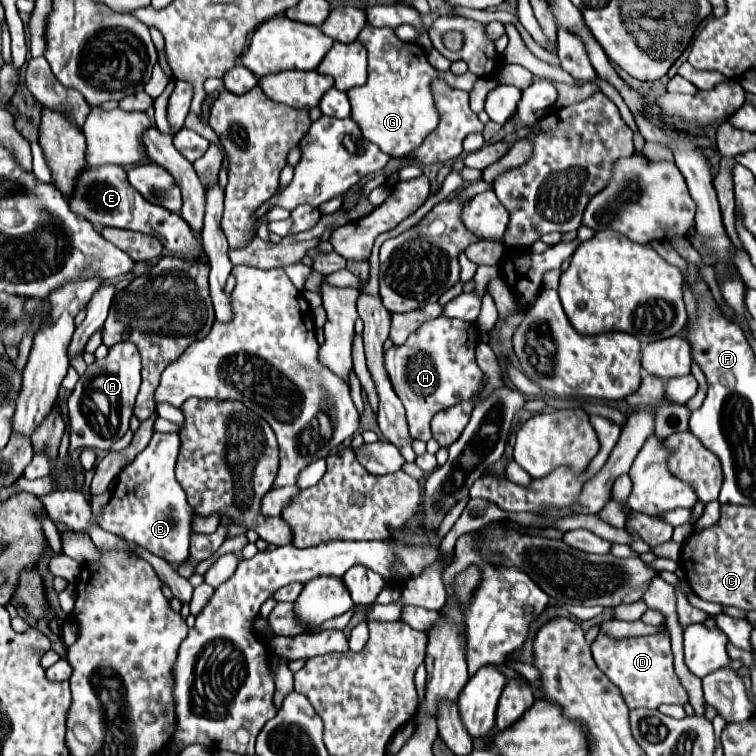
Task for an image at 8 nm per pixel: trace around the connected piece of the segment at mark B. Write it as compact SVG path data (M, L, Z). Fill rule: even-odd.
M154 433L148 447L136 455L136 459L118 475L118 483L112 491L112 499L104 507L100 527L144 547L152 555L166 559L168 563L182 563L188 559L190 521L192 507L186 501L186 493L174 477L174 465L180 449L178 433Z

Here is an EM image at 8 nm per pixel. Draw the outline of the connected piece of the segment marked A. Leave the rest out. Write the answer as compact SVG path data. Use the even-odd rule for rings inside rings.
M122 341L114 345L112 351L102 361L94 361L88 365L86 373L80 377L76 389L68 397L68 415L70 415L70 445L68 453L78 447L104 449L108 451L118 439L128 431L128 423L132 417L134 401L140 389L140 355L136 353L136 345L130 341ZM98 413L114 413L98 425Z

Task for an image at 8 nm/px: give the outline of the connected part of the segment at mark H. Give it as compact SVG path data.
M436 317L424 323L418 333L412 333L404 345L394 345L384 353L384 367L396 395L406 407L406 419L414 439L432 439L430 421L438 411L464 403L480 393L484 373L476 363L476 345L478 333L472 323Z

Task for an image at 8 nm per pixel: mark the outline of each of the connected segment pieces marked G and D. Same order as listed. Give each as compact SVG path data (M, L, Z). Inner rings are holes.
M366 25L358 37L368 51L368 81L362 87L352 87L348 91L348 99L352 105L352 119L360 125L362 135L380 147L386 155L394 159L410 157L432 133L440 121L438 109L434 105L432 81L444 79L452 89L456 87L472 87L478 79L474 73L454 75L450 71L436 71L428 59L424 49L416 43L400 41L392 29L378 29Z
M666 633L628 639L610 639L606 635L598 635L592 643L592 657L598 669L620 689L628 709L658 709L662 703L684 705L688 701L688 695L674 673L670 637Z

